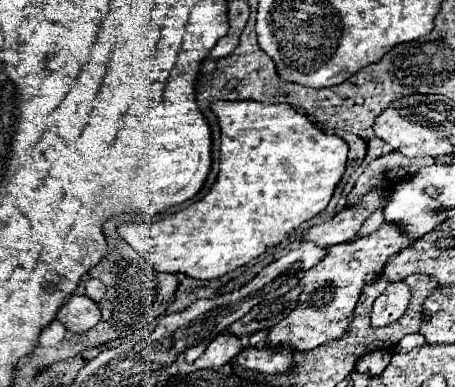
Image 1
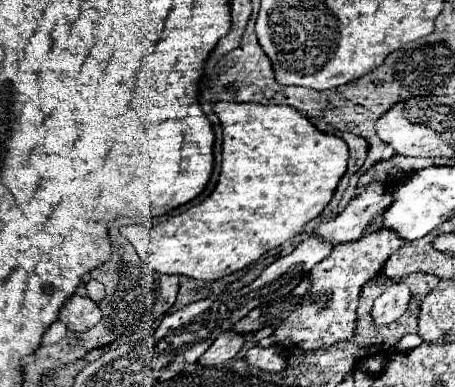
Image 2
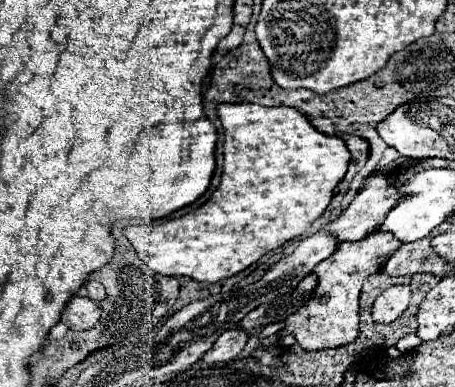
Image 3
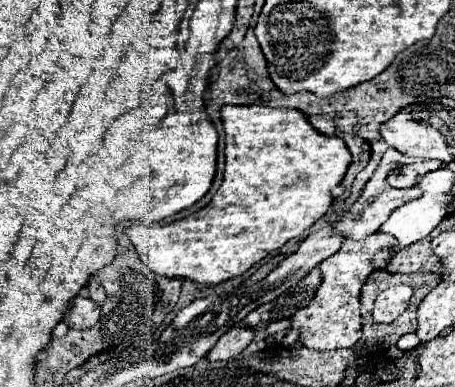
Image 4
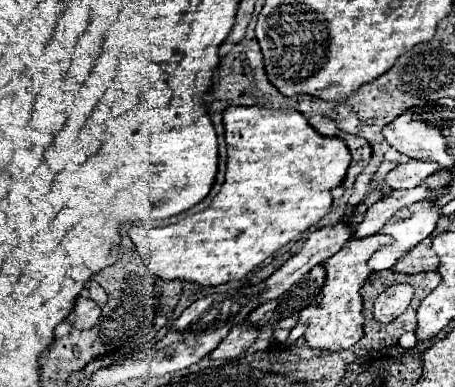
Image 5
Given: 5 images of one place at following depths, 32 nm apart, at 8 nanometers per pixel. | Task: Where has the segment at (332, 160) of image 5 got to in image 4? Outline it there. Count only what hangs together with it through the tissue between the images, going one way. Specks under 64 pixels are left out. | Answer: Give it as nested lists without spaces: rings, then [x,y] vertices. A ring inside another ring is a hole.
[[[260,104],[220,108],[226,132],[226,168],[224,180],[212,202],[188,214],[182,220],[162,226],[130,226],[126,236],[138,250],[142,262],[166,278],[190,278],[200,284],[218,284],[244,274],[272,250],[282,248],[288,240],[302,236],[332,204],[332,188],[338,186],[348,170],[350,152],[342,138],[324,136],[310,126],[304,114],[294,108],[268,108]]]

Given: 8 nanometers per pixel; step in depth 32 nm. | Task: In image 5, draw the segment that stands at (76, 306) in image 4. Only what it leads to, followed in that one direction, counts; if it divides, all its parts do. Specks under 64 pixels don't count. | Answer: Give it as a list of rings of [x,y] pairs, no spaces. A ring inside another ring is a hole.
[[[76,298],[72,312],[66,316],[66,322],[72,328],[78,328],[78,330],[92,328],[98,322],[98,318],[100,318],[98,312],[100,312],[100,306],[94,300],[90,300],[90,298]]]

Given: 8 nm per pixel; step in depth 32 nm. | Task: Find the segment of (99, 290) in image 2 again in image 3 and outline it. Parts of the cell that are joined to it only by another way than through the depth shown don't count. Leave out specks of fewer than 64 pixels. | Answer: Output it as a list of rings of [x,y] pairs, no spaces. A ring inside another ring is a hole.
[[[88,280],[88,282],[86,282],[86,288],[88,288],[88,298],[92,298],[94,302],[104,300],[106,292],[104,292],[104,286],[102,286],[100,282],[96,282],[96,280]]]

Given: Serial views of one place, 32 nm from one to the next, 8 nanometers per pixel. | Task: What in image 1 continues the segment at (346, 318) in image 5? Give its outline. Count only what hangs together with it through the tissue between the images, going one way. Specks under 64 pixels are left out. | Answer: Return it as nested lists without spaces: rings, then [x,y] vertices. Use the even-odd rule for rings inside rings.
[[[384,222],[376,232],[330,246],[326,256],[308,272],[304,272],[300,284],[302,294],[298,298],[298,306],[280,320],[274,328],[268,330],[268,348],[292,348],[292,350],[312,350],[328,340],[340,338],[352,320],[354,306],[364,290],[364,286],[376,282],[382,276],[386,262],[400,250],[408,248],[412,240],[404,236],[404,230],[392,222]]]

